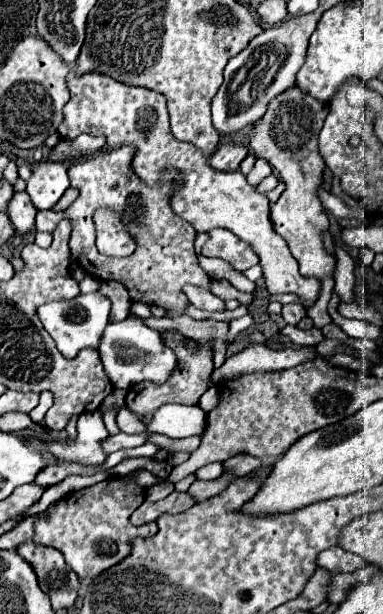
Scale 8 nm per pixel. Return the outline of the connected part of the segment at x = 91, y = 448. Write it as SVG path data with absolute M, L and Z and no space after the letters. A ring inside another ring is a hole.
M93 411L79 415L75 439L53 439L43 441L43 445L57 463L79 463L87 467L99 467L107 459L107 453L101 449L101 441L107 437L109 431L105 429L101 415Z

